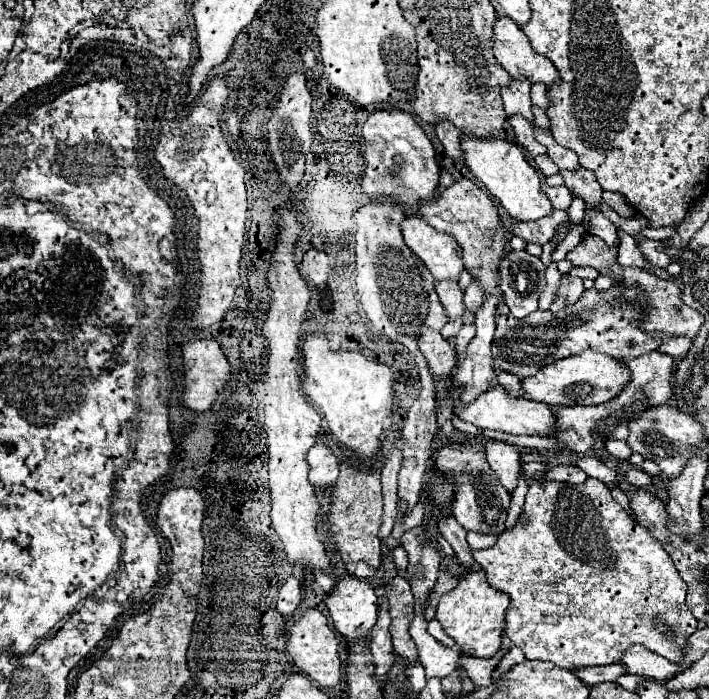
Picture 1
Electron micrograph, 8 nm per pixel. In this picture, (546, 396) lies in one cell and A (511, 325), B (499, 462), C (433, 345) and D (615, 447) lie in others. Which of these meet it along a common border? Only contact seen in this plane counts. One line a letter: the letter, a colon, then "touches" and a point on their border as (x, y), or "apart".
A: touches (572, 356)
B: apart
C: apart
D: apart

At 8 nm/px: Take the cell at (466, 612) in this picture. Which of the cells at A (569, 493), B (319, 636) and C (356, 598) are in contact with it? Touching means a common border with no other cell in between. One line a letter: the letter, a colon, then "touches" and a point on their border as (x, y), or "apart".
A: touches (498, 591)
B: apart
C: apart

